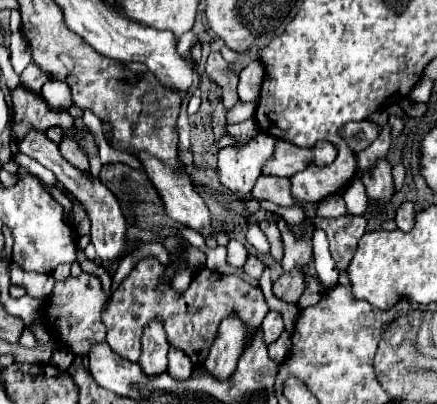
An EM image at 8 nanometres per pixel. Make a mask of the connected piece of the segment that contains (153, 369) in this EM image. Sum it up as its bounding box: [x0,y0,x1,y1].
[140,320,168,376]

